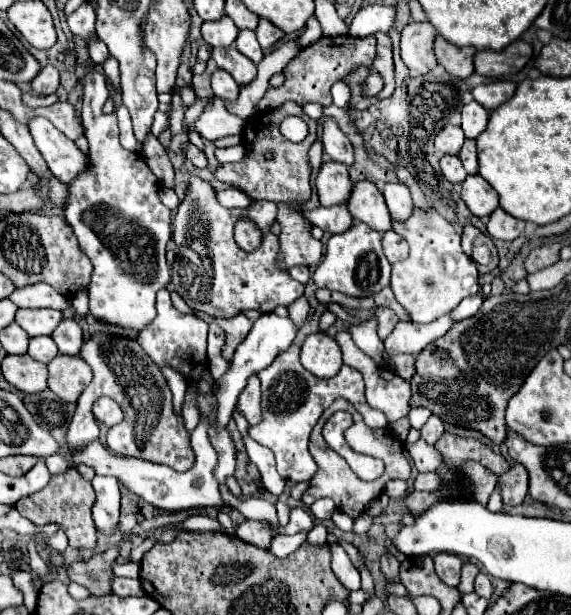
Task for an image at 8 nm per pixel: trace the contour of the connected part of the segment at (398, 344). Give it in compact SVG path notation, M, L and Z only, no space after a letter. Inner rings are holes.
M445 314L437 318L431 324L417 324L417 322L399 322L395 330L385 340L385 350L389 356L393 354L413 354L417 356L421 348L425 348L429 342L443 336L453 326L453 316Z

